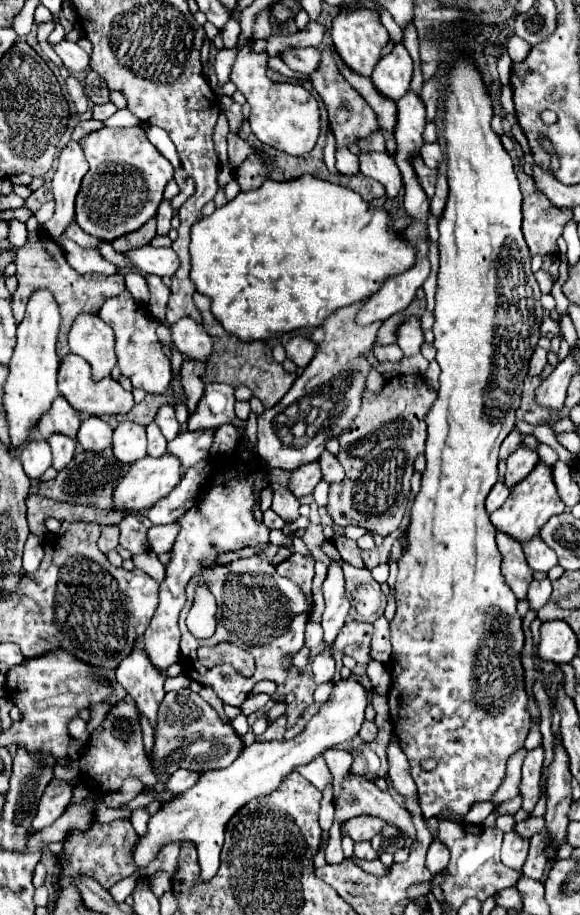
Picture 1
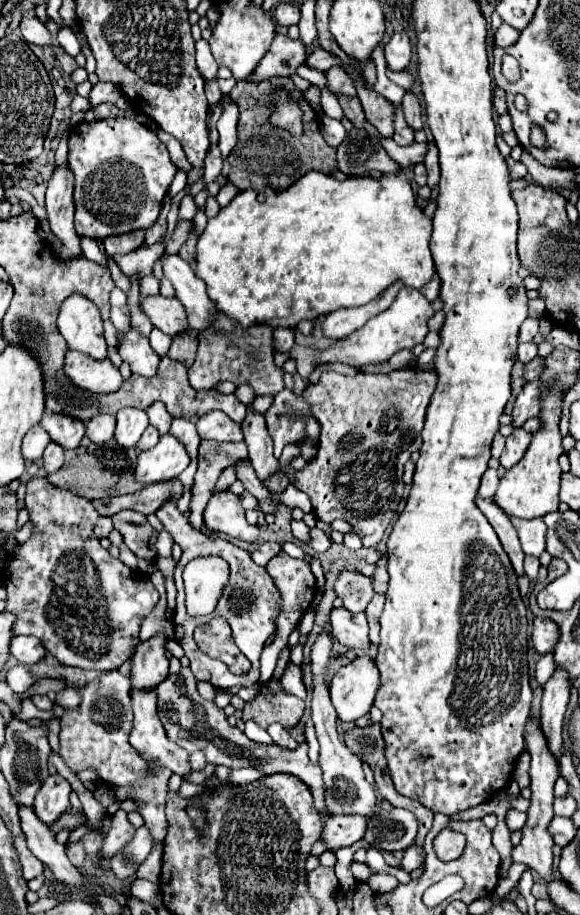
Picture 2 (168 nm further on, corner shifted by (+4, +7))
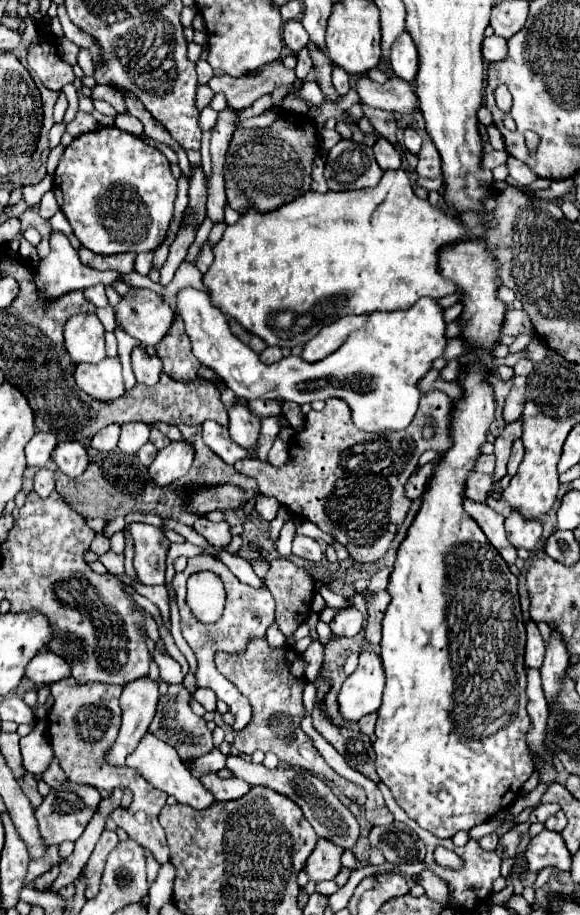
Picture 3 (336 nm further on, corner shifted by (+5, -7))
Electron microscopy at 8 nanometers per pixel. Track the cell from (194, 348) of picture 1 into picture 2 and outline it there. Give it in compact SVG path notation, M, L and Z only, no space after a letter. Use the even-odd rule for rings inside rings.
M160 294L148 296L142 300L142 310L150 318L152 326L168 336L176 336L188 328L186 310L178 298L164 298Z

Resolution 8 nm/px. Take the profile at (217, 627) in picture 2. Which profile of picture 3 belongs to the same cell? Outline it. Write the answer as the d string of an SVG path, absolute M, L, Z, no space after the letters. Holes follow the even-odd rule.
M255 640L247 646L247 652L241 656L231 656L225 652L218 651L215 654L215 666L217 670L237 686L237 690L249 698L251 708L253 708L253 718L251 722L235 732L235 742L233 746L241 754L253 754L255 750L263 752L273 752L279 756L281 762L289 766L301 766L307 768L315 774L323 774L325 778L333 780L339 790L353 802L365 804L367 794L359 784L353 784L341 776L335 774L335 770L329 768L329 764L323 760L323 756L315 750L311 738L307 738L299 726L301 716L303 716L303 686L305 686L305 660L299 652L295 652L291 646L283 650L271 650L267 640Z

